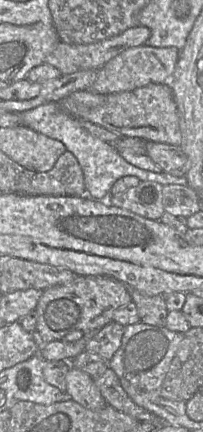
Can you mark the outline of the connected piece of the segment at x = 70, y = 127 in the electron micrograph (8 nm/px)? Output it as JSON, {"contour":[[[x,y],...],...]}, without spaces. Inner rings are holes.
{"contour":[[[50,102],[21,112],[19,117],[19,125],[61,141],[66,149],[76,157],[84,174],[86,195],[83,196],[88,196],[94,200],[107,200],[114,183],[125,176],[135,176],[141,181],[153,181],[162,186],[187,185],[186,176],[176,177],[165,172],[152,172],[133,166],[120,155],[113,145],[86,131],[81,126],[80,121],[80,119],[76,119],[64,112],[56,102]]]}

